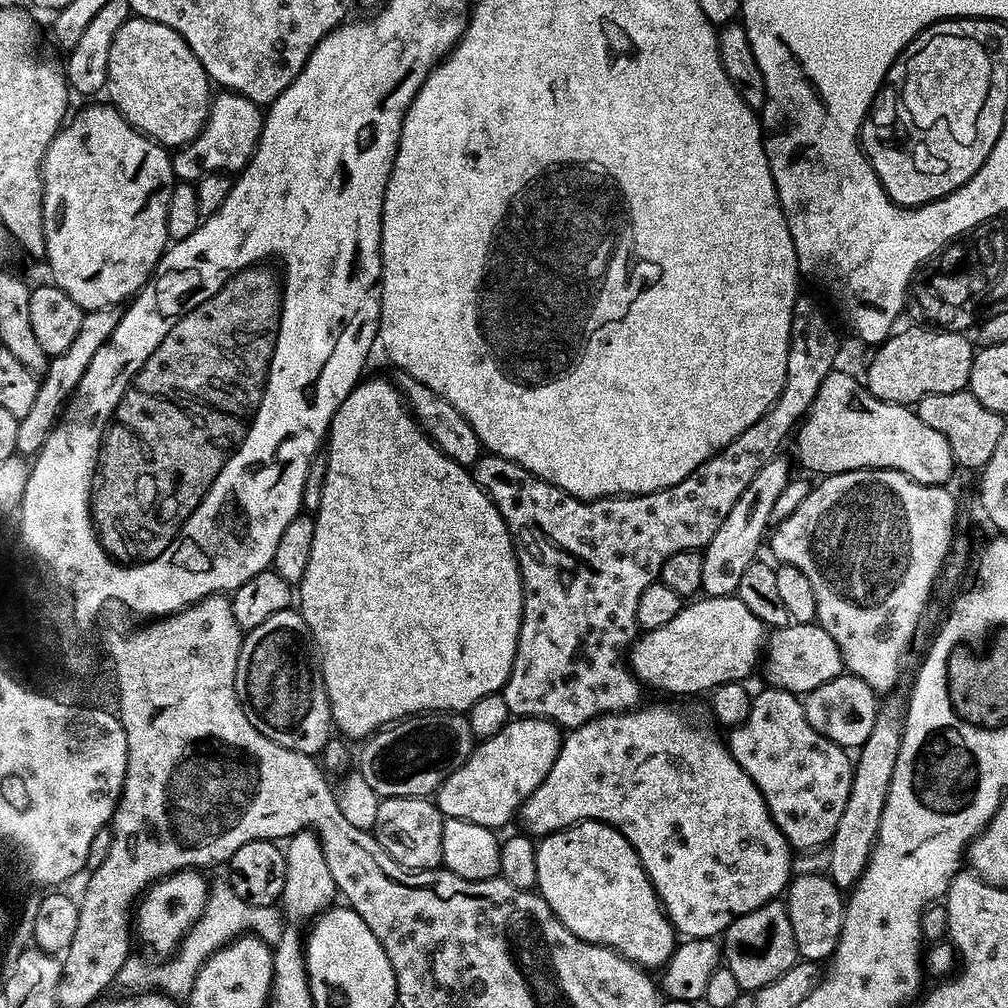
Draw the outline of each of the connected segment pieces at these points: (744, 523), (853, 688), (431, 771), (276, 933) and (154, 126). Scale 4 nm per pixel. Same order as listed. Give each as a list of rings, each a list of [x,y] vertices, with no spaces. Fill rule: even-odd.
[[[778,454],[758,474],[754,474],[754,482],[742,490],[742,498],[734,502],[734,510],[726,514],[726,522],[718,526],[714,538],[705,544],[702,549],[704,561],[702,562],[702,592],[704,596],[731,596],[735,593],[738,582],[742,582],[742,574],[746,566],[757,559],[760,543],[765,543],[766,533],[769,531],[772,519],[770,510],[774,510],[774,502],[778,494],[786,490],[790,473],[788,464],[783,460],[783,455]]]
[[[842,674],[807,693],[802,703],[806,722],[814,726],[817,734],[841,744],[846,750],[859,750],[866,742],[866,738],[870,738],[870,730],[874,730],[878,693],[857,676]]]
[[[429,712],[427,714],[405,716],[402,720],[393,720],[391,724],[385,724],[384,727],[372,733],[371,736],[367,737],[367,739],[359,745],[360,767],[358,767],[358,773],[366,780],[370,789],[374,790],[380,798],[385,796],[422,796],[428,798],[440,789],[442,782],[446,782],[446,778],[450,774],[454,774],[454,770],[458,770],[458,766],[462,766],[462,762],[466,762],[466,758],[472,752],[473,747],[474,737],[470,730],[470,726],[468,725],[467,715],[457,714],[454,712]]]
[[[213,883],[209,887],[208,901],[199,922],[184,935],[184,940],[174,955],[163,961],[164,972],[160,972],[160,976],[156,976],[156,980],[164,980],[164,984],[168,984],[163,995],[171,996],[177,1002],[187,1001],[198,970],[204,965],[204,961],[209,956],[213,956],[219,948],[223,948],[224,945],[245,934],[251,934],[253,937],[263,940],[265,944],[274,946],[282,938],[285,927],[285,921],[275,907],[250,906],[250,902],[246,902],[242,898],[238,898],[238,894],[234,894],[231,884]]]
[[[133,15],[110,42],[106,96],[126,122],[169,150],[184,147],[202,130],[214,95],[202,62],[170,26]]]

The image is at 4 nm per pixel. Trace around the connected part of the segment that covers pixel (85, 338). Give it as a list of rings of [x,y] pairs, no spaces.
[[[119,307],[99,308],[93,312],[85,312],[82,326],[78,326],[78,335],[69,348],[62,350],[62,354],[51,357],[48,368],[39,377],[38,395],[34,398],[34,406],[30,406],[26,418],[19,420],[18,442],[16,450],[25,458],[35,457],[46,442],[46,438],[58,423],[58,417],[63,413],[71,395],[76,391],[78,382],[82,382],[82,374],[86,374],[86,366],[90,366],[90,358],[102,350],[102,346],[114,334],[122,315]]]

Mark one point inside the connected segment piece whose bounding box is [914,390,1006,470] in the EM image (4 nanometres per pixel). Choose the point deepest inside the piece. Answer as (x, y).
(973, 432)

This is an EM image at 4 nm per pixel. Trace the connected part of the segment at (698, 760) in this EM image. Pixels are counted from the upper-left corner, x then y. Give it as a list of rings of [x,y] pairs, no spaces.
[[[646,704],[635,710],[609,712],[606,716],[595,716],[590,722],[571,729],[563,737],[558,758],[554,758],[554,766],[550,766],[550,774],[546,774],[538,790],[534,790],[530,798],[526,798],[518,816],[521,821],[524,819],[525,826],[529,828],[525,829],[540,838],[547,836],[549,832],[557,832],[563,828],[569,828],[572,824],[579,824],[582,820],[598,820],[601,824],[617,828],[626,838],[626,842],[634,846],[654,886],[656,896],[660,899],[660,905],[664,907],[668,921],[672,923],[677,933],[681,937],[694,940],[716,938],[723,934],[742,914],[750,914],[750,910],[758,910],[758,906],[769,904],[787,889],[789,881],[794,876],[794,856],[792,860],[794,852],[782,834],[782,830],[778,830],[774,818],[768,813],[768,807],[758,786],[754,786],[750,774],[746,774],[746,770],[738,766],[736,759],[730,754],[727,743],[721,737],[719,740],[710,729],[703,728],[702,725],[695,724],[692,720],[687,720],[676,708],[667,708],[664,704]]]

